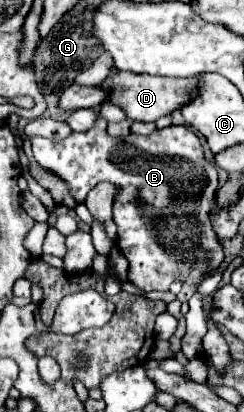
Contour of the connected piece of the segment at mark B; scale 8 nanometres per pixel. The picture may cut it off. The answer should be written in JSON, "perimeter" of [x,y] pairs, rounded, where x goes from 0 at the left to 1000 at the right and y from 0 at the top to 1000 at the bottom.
{"perimeter":[[[406,282],[389,306],[373,306],[357,320],[291,320],[266,340],[234,345],[176,330],[127,330],[127,354],[160,403],[242,427],[316,495],[340,495],[361,466],[414,439],[447,439],[496,456],[463,495],[480,544],[471,597],[529,636],[529,684],[586,709],[693,704],[717,680],[816,694],[816,675],[865,655],[889,655],[922,631],[906,583],[865,544],[889,466],[889,408],[840,383],[824,340],[766,306],[709,301],[693,311],[635,316],[611,330],[520,325],[463,335],[439,325],[439,291]]]}

